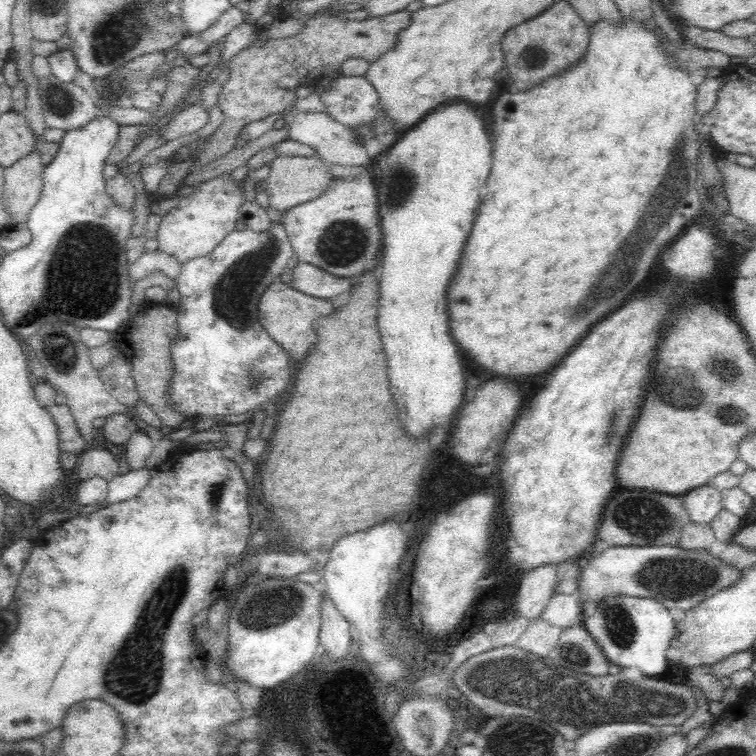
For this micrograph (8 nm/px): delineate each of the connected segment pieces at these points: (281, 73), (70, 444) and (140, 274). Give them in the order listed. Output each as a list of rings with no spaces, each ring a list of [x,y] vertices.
[[[314,10],[310,14],[306,12],[282,12],[282,16],[292,18],[302,24],[302,32],[286,38],[272,38],[272,40],[262,40],[260,34],[266,32],[258,28],[256,40],[252,40],[244,50],[234,54],[226,62],[228,68],[228,80],[224,82],[224,88],[218,96],[218,108],[224,114],[224,124],[212,134],[212,142],[206,148],[204,156],[198,156],[194,164],[190,166],[188,174],[178,182],[178,188],[184,188],[186,178],[190,178],[194,172],[200,172],[202,166],[218,160],[222,154],[232,152],[238,132],[256,120],[264,120],[274,114],[282,114],[296,102],[296,90],[298,86],[308,86],[316,84],[322,74],[330,74],[340,70],[340,66],[350,60],[350,58],[364,58],[366,62],[378,60],[380,54],[390,50],[396,42],[398,32],[406,30],[410,24],[410,12],[394,12],[388,16],[378,16],[378,18],[368,18],[368,20],[352,20],[344,16],[346,10]]]
[[[54,404],[48,408],[54,424],[58,426],[58,444],[62,452],[72,452],[72,454],[80,454],[86,446],[84,436],[80,434],[80,428],[76,424],[76,418],[72,416],[70,408],[66,404]]]
[[[150,250],[150,252],[144,252],[128,268],[128,272],[130,272],[132,282],[144,280],[146,276],[150,276],[154,272],[160,272],[160,274],[166,274],[168,278],[172,278],[172,280],[178,280],[178,276],[182,274],[182,264],[180,264],[180,260],[176,260],[174,256],[170,256],[162,250]]]

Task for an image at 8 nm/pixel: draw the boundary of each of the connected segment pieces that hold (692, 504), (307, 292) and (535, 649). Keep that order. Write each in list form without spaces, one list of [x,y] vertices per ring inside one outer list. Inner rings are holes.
[[[698,486],[686,494],[680,496],[684,508],[690,514],[692,524],[706,524],[710,526],[714,522],[714,518],[724,510],[722,504],[722,494],[716,488],[706,486]]]
[[[300,262],[294,268],[294,278],[290,282],[290,286],[296,292],[302,292],[304,296],[312,296],[318,300],[330,300],[338,298],[346,292],[350,292],[354,278],[342,278],[342,276],[334,276],[314,264],[306,264]]]
[[[538,620],[514,644],[518,648],[526,650],[526,652],[532,652],[532,654],[538,654],[542,658],[548,658],[550,652],[556,648],[562,632],[564,632],[562,628],[552,626],[552,624],[544,622],[544,620]]]

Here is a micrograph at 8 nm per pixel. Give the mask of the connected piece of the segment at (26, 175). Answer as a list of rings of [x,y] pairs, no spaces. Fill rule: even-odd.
[[[36,142],[36,148],[22,160],[18,160],[16,164],[12,164],[12,168],[4,168],[4,196],[2,196],[2,206],[8,208],[14,216],[12,224],[22,224],[26,222],[26,218],[30,216],[30,210],[34,208],[34,204],[38,202],[40,198],[40,192],[42,192],[42,186],[44,186],[44,164],[42,164],[42,154],[38,150],[38,142]]]

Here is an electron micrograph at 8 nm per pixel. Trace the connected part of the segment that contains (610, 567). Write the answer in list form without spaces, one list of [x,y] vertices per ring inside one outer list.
[[[610,546],[608,550],[590,556],[586,564],[578,562],[576,586],[580,594],[582,608],[588,600],[600,604],[606,598],[636,596],[652,598],[662,606],[692,610],[702,600],[714,596],[716,592],[734,586],[742,576],[742,570],[724,564],[714,552],[706,550],[684,550],[678,546]]]

